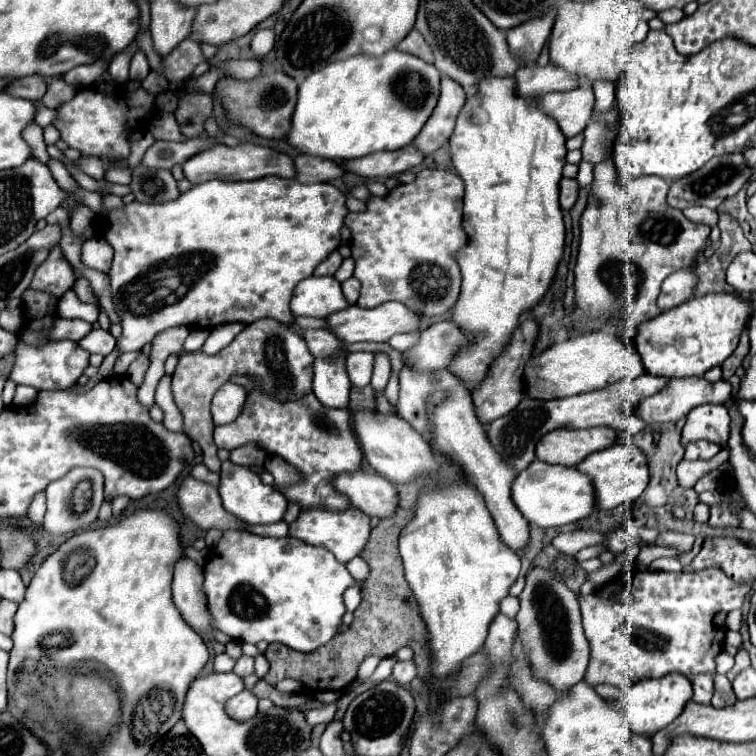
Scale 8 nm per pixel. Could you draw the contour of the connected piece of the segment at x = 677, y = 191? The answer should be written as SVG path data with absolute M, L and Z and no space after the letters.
M742 151L726 157L714 157L714 161L708 161L702 169L698 169L698 173L692 173L690 177L682 177L682 181L674 181L674 185L670 185L668 189L666 203L672 209L686 209L688 205L704 205L708 209L718 209L718 203L736 195L742 189L742 185L750 179L750 175L752 169L744 165Z

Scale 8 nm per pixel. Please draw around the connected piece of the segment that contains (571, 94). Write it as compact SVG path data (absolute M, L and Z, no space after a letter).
M576 87L566 93L546 93L534 105L552 117L566 139L578 135L594 113L594 93L590 87Z

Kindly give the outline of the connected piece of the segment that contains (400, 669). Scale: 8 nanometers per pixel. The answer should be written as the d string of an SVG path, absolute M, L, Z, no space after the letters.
M396 661L394 669L392 669L392 675L390 675L392 681L396 681L398 685L408 685L414 677L416 677L416 665L414 665L414 661L404 661L404 663Z

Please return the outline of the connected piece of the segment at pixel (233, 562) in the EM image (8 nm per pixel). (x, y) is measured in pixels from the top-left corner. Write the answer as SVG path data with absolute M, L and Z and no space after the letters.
M224 531L220 543L214 547L210 559L204 565L202 591L206 595L206 607L212 617L214 629L230 635L240 643L282 643L298 651L314 651L326 645L342 625L346 611L342 593L354 583L348 569L338 563L328 549L306 545L292 537L260 537L248 531Z

